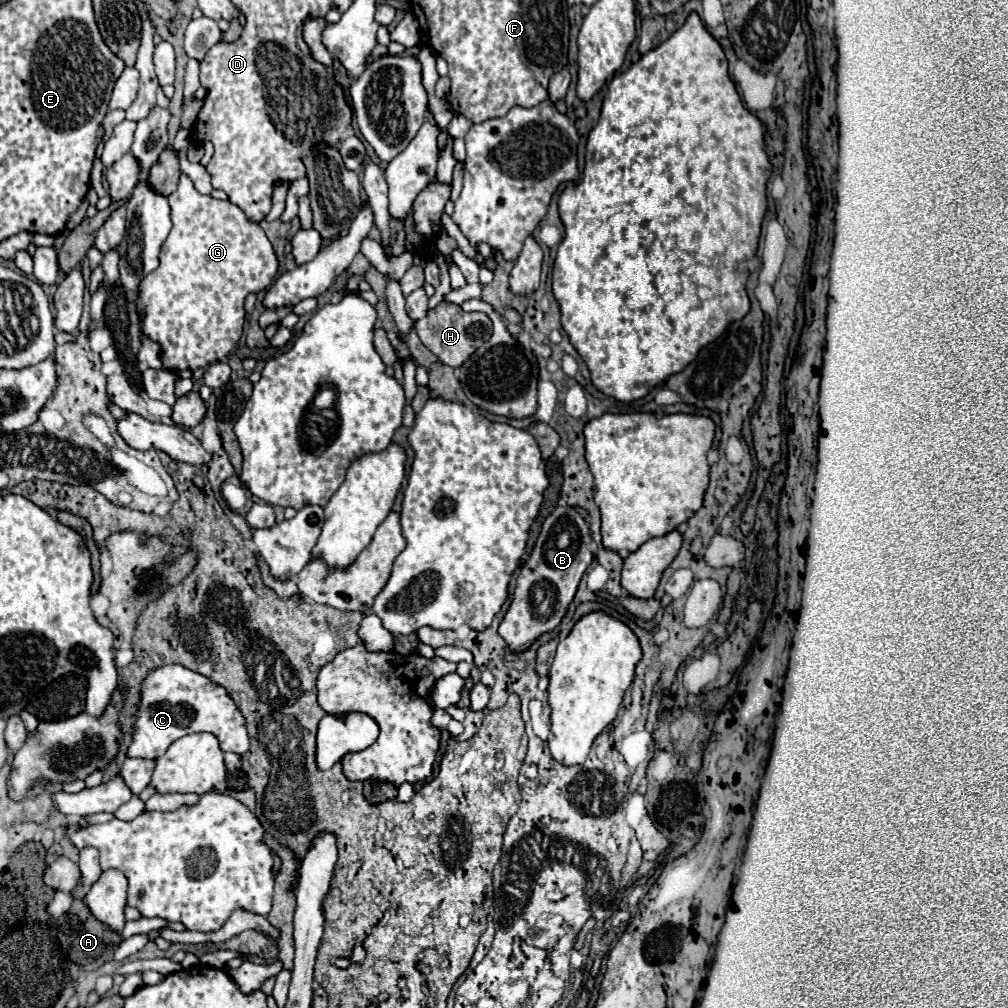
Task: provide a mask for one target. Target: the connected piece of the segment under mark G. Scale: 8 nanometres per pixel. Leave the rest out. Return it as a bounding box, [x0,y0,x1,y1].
[138,172,278,372]

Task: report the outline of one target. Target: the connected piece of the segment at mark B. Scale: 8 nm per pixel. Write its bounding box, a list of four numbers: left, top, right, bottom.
[498,506,592,654]

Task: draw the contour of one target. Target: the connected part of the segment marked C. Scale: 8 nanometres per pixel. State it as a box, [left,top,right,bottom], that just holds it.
[126,664,248,760]

